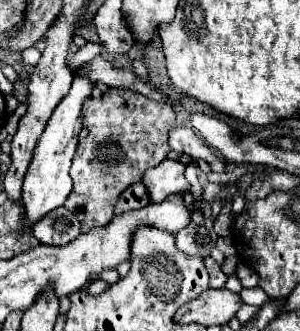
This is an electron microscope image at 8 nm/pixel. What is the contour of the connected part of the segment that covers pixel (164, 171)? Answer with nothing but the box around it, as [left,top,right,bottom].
[143,160,189,202]

